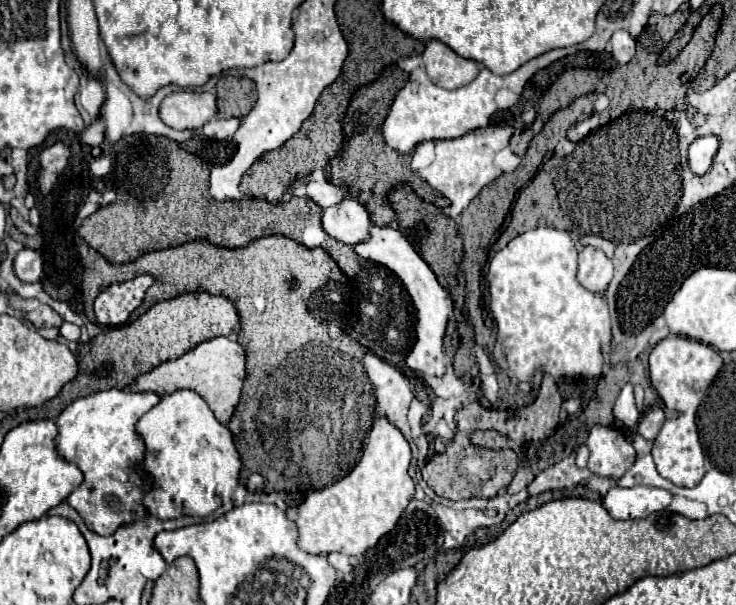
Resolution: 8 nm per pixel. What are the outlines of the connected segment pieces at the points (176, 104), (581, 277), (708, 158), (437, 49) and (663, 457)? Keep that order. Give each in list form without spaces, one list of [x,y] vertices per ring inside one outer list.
[[[180,92],[162,100],[160,118],[174,130],[202,128],[216,116],[216,92]]]
[[[592,246],[582,248],[582,252],[578,254],[576,280],[588,292],[602,294],[612,280],[612,270],[612,260]]]
[[[702,136],[702,138],[696,138],[692,144],[690,144],[690,150],[688,150],[688,164],[690,164],[690,170],[698,176],[706,174],[714,162],[714,156],[718,152],[718,138],[716,136]]]
[[[430,40],[422,52],[426,72],[430,80],[440,88],[460,88],[478,76],[478,64],[474,60],[458,56],[440,40]]]
[[[666,420],[654,440],[652,458],[654,458],[656,470],[660,472],[660,476],[664,476],[666,480],[672,480],[672,484],[682,486],[682,488],[694,488],[696,484],[700,484],[706,472],[704,452],[702,452],[696,426],[670,426],[670,420]]]

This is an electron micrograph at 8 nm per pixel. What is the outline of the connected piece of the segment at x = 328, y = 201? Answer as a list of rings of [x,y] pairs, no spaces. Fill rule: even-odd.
[[[316,169],[304,179],[297,180],[290,186],[292,195],[314,200],[322,208],[330,208],[332,204],[340,204],[340,200],[346,198],[346,192],[332,184],[324,169]],[[297,192],[300,192],[300,196]]]

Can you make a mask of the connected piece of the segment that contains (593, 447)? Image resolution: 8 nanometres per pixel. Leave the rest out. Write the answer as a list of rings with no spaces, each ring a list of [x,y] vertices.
[[[594,426],[586,446],[590,450],[588,468],[594,474],[612,480],[618,480],[636,458],[634,446],[616,428],[610,426]]]

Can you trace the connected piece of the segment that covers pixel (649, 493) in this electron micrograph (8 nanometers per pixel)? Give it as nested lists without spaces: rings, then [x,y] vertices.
[[[614,486],[604,496],[602,504],[616,520],[634,520],[666,510],[672,504],[672,500],[674,500],[672,492],[664,492],[652,486],[634,486],[634,488]]]

